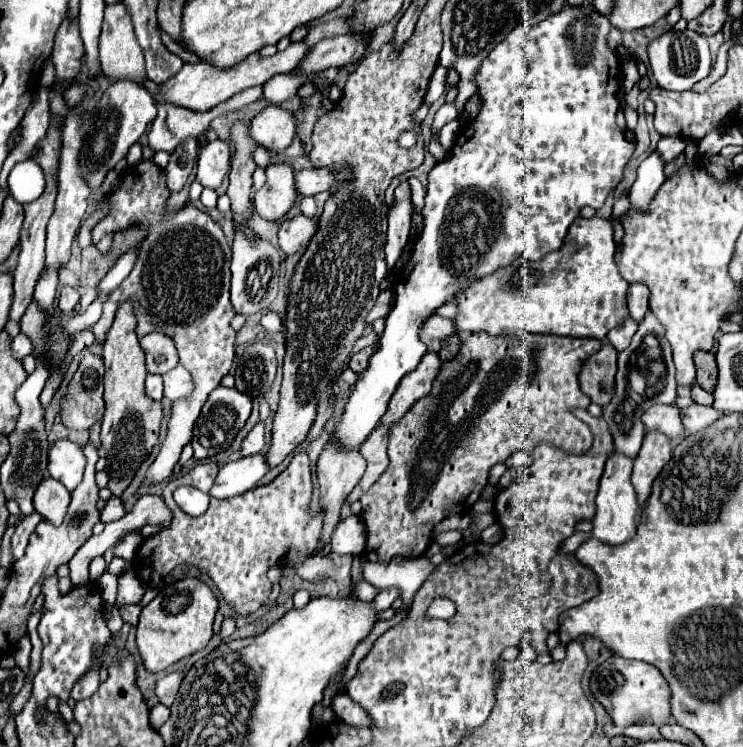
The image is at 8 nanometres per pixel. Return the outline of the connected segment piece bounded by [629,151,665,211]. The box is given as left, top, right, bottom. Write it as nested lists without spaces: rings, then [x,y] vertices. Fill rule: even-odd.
[[[655,151],[649,153],[649,157],[639,165],[637,181],[633,183],[633,187],[629,191],[629,201],[633,207],[637,207],[641,211],[647,209],[649,201],[653,199],[653,193],[657,193],[657,189],[665,181],[663,169],[665,169],[665,163],[661,161],[661,157]]]

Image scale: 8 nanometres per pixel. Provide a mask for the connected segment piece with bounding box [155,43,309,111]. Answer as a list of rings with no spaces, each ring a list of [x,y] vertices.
[[[291,43],[285,51],[277,51],[273,57],[261,57],[259,53],[253,53],[245,61],[235,65],[233,69],[215,69],[205,61],[199,61],[195,65],[185,63],[183,69],[175,77],[159,83],[155,103],[171,103],[171,105],[179,105],[179,107],[193,109],[193,111],[207,111],[207,109],[219,105],[221,101],[227,101],[235,93],[241,93],[249,87],[267,83],[271,77],[275,77],[279,73],[291,73],[303,61],[307,51],[309,51],[307,45]]]

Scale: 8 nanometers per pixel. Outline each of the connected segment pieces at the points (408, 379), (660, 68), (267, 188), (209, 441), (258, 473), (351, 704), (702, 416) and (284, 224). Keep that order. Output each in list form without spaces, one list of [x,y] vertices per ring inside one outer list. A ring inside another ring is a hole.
[[[425,353],[421,363],[417,365],[417,369],[413,373],[407,373],[399,381],[399,385],[387,405],[387,411],[379,423],[391,427],[397,421],[401,421],[401,417],[411,409],[411,405],[417,399],[425,397],[425,393],[431,391],[431,383],[435,379],[439,367],[441,367],[441,361],[437,357],[437,353]]]
[[[667,29],[659,37],[655,37],[649,43],[649,63],[653,77],[659,87],[671,89],[671,91],[685,91],[691,89],[697,81],[705,79],[711,73],[711,57],[709,57],[709,45],[703,35],[695,33],[693,29],[685,31],[673,31]]]
[[[277,163],[267,167],[267,181],[255,193],[255,211],[269,221],[281,221],[285,213],[295,205],[295,173],[289,165]]]
[[[221,385],[217,389],[213,389],[193,427],[191,445],[195,449],[195,459],[213,457],[213,455],[229,449],[235,435],[243,429],[245,421],[249,419],[249,415],[251,415],[251,399],[245,393],[239,393],[237,389],[227,389]]]
[[[263,455],[241,457],[237,461],[225,463],[225,465],[221,465],[215,485],[209,493],[211,493],[211,497],[217,497],[217,499],[229,499],[229,497],[241,495],[241,493],[257,487],[257,481],[267,471],[269,471],[269,467],[267,467]]]
[[[337,693],[331,701],[331,709],[335,711],[335,715],[347,723],[347,725],[355,725],[355,727],[371,727],[371,719],[365,713],[365,709],[361,705],[357,705],[353,699],[349,699],[345,693]]]
[[[697,403],[681,409],[681,421],[683,421],[685,433],[689,433],[689,435],[703,431],[705,427],[713,425],[719,417],[721,417],[721,413],[717,409],[703,407],[703,405],[697,405]]]
[[[305,215],[283,219],[279,227],[279,245],[287,255],[293,255],[303,247],[303,243],[311,241],[315,231],[317,231],[317,225]]]

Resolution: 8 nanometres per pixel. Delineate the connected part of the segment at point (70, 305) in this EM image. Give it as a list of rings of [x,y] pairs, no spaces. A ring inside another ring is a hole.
[[[61,287],[61,291],[59,291],[59,309],[63,313],[71,313],[77,303],[79,303],[77,289],[73,289],[73,287]]]

